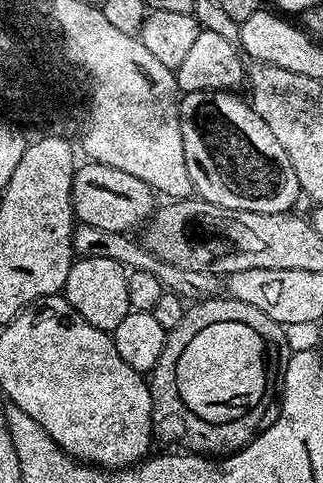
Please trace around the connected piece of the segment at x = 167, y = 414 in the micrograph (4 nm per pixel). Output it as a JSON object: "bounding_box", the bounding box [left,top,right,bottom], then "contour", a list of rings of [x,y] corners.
{"bounding_box":[146,295,280,459],"contour":[[[213,295],[197,300],[185,308],[180,322],[165,332],[162,351],[158,354],[158,360],[154,363],[154,367],[146,375],[150,391],[150,419],[152,420],[153,438],[159,444],[160,441],[164,444],[161,446],[171,447],[181,453],[196,453],[199,457],[213,459],[228,457],[231,453],[237,453],[239,449],[246,447],[257,437],[261,429],[275,423],[280,414],[279,404],[275,403],[270,406],[259,404],[246,415],[233,421],[210,423],[206,419],[194,415],[194,411],[190,411],[190,407],[186,407],[176,382],[176,364],[182,351],[186,351],[186,343],[190,343],[190,339],[194,339],[194,335],[198,335],[198,331],[202,331],[202,327],[210,327],[212,321],[260,323],[265,320],[262,311],[258,311],[258,307],[254,307],[251,303],[242,303],[242,299],[231,295],[220,296]]]}

